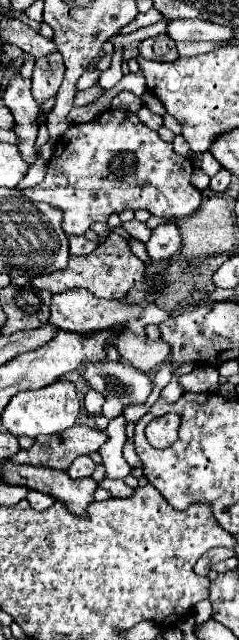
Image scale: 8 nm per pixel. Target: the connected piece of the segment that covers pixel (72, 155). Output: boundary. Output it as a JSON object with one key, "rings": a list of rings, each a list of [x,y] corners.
{"rings":[[[106,110],[86,124],[72,124],[56,142],[54,156],[48,162],[46,178],[22,192],[34,202],[48,202],[62,208],[64,222],[62,228],[66,234],[84,234],[92,222],[108,222],[112,212],[138,210],[144,208],[154,216],[186,218],[192,216],[202,204],[202,192],[192,186],[192,160],[176,154],[170,142],[164,142],[156,130],[144,126],[134,112],[128,110]]]}

